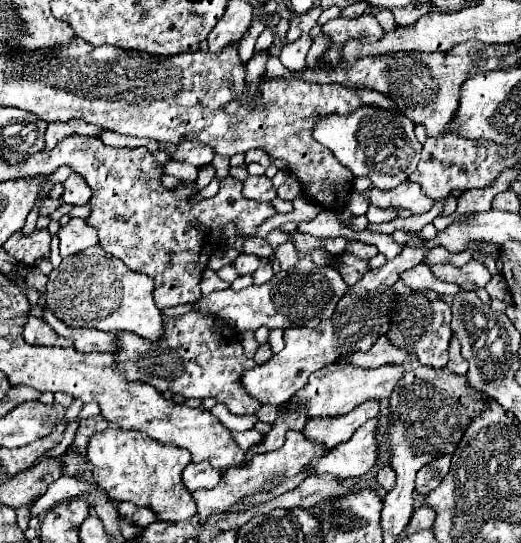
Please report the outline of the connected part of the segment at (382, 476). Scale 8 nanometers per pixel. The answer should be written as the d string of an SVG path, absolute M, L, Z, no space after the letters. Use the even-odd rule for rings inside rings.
M380 467L378 473L376 473L376 481L382 485L384 491L390 491L394 487L394 475L392 475L392 469L390 467Z

